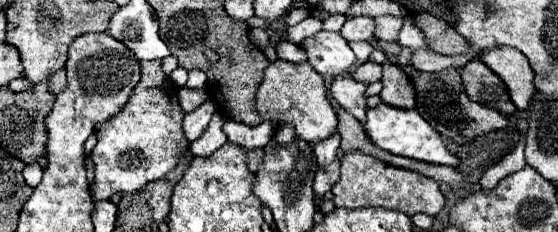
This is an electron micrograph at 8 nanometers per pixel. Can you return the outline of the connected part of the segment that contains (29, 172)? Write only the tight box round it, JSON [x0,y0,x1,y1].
[23,163,43,187]

